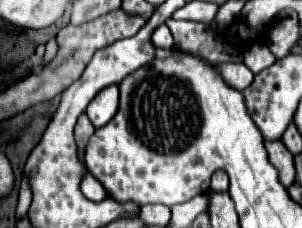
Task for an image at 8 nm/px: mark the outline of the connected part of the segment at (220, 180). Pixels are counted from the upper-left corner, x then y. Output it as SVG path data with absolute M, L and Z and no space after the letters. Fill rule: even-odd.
M217 170L211 178L211 190L219 190L225 192L229 188L229 176L225 174L225 170Z

